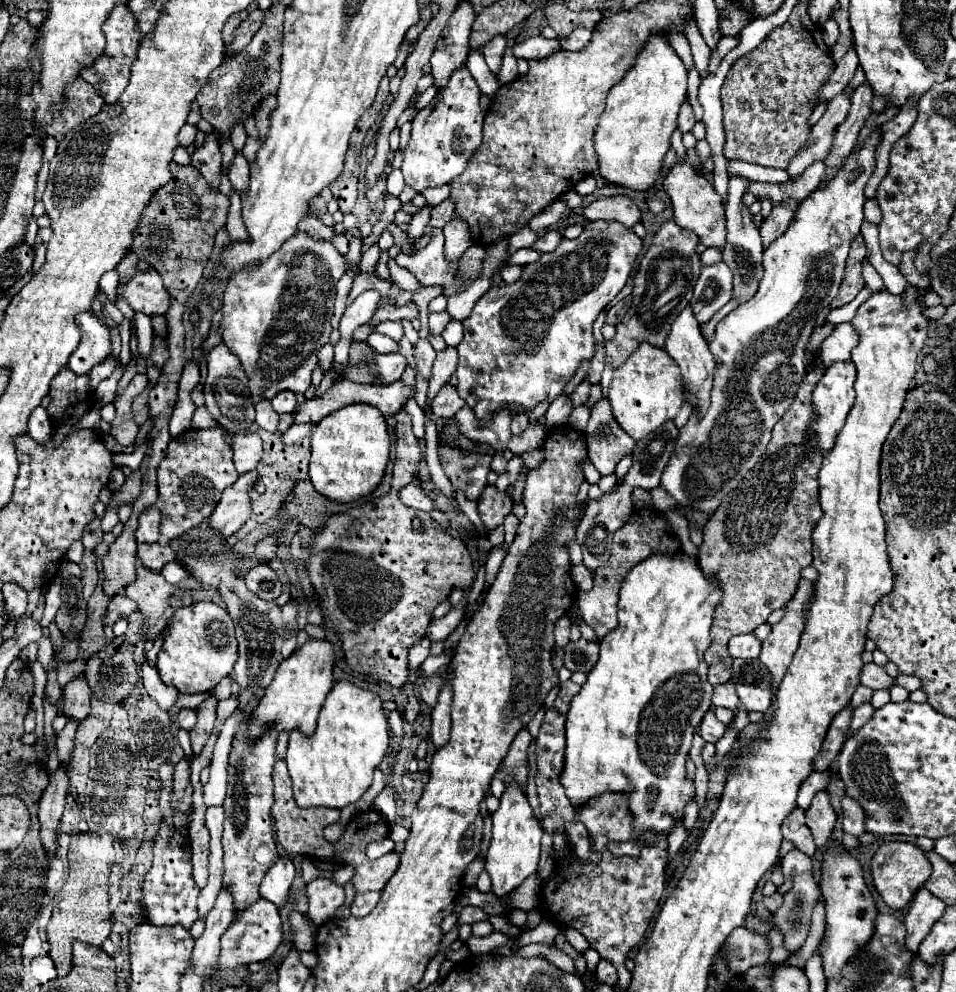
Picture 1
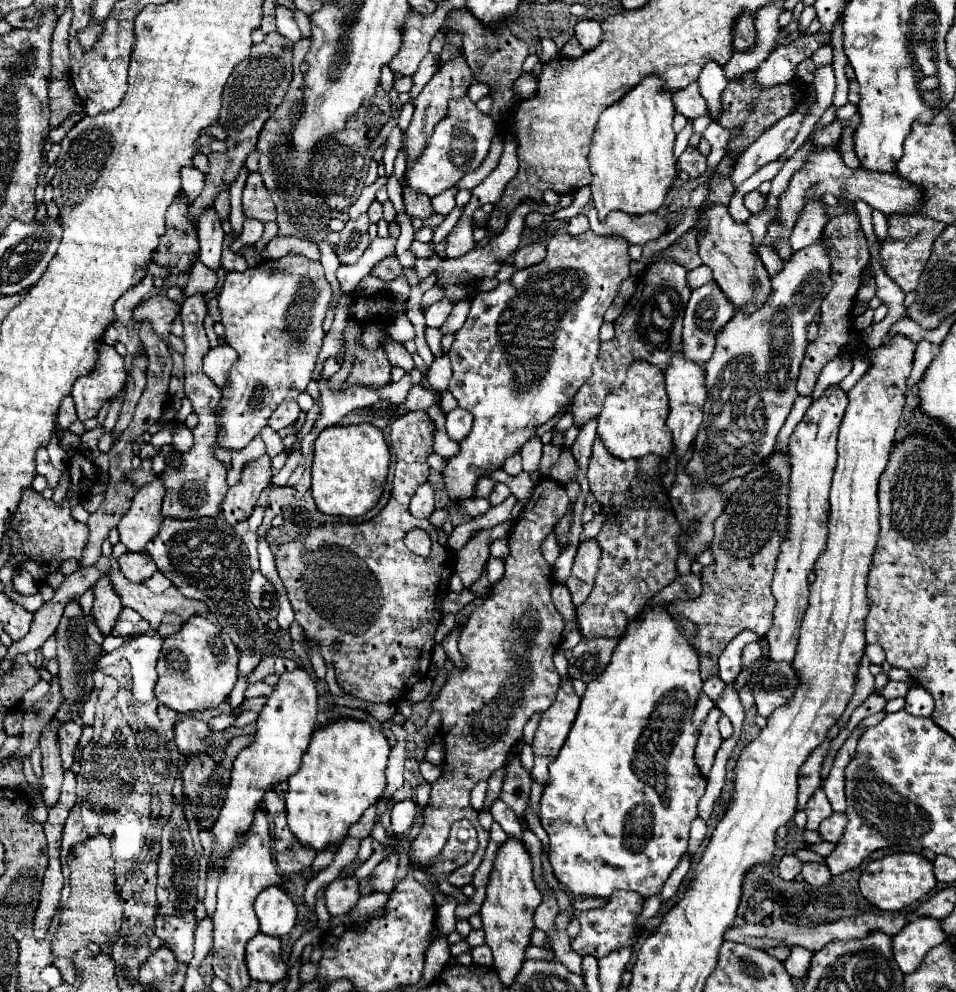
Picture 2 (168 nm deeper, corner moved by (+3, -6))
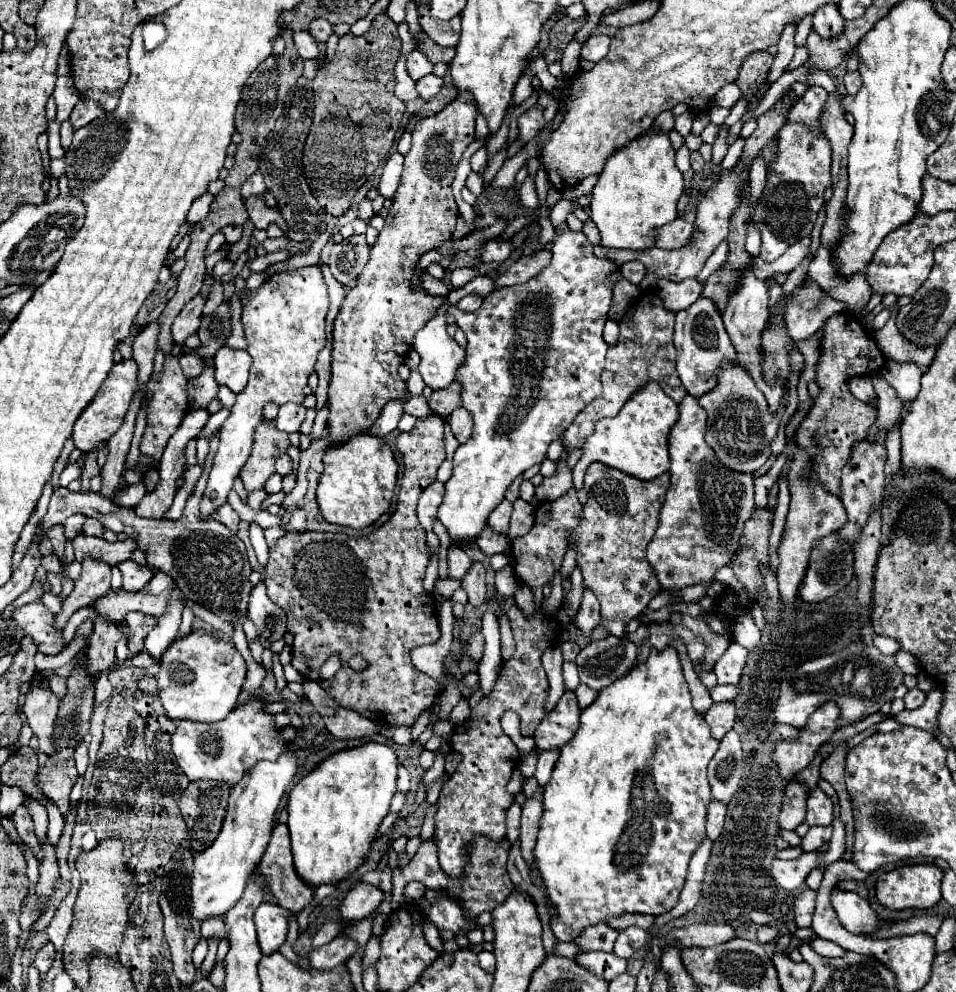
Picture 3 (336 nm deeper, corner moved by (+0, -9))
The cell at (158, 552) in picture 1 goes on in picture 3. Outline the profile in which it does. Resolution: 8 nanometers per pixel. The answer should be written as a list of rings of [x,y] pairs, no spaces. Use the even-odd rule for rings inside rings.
[[[131,559],[119,563],[119,569],[123,573],[123,589],[127,589],[127,591],[141,591],[153,577],[151,567],[139,565]]]

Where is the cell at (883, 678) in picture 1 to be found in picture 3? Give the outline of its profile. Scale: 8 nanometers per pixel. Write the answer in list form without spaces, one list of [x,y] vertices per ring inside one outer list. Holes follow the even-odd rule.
[[[917,687],[915,689],[909,689],[907,695],[903,697],[903,701],[905,701],[905,707],[907,709],[917,709],[917,707],[921,707],[925,703],[925,693],[919,691]]]

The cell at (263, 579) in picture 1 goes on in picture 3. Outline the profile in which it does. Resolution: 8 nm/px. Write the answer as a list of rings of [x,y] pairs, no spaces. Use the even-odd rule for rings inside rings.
[[[259,581],[249,595],[249,617],[259,631],[259,643],[263,647],[271,647],[275,639],[287,633],[287,615],[269,599],[263,581]]]

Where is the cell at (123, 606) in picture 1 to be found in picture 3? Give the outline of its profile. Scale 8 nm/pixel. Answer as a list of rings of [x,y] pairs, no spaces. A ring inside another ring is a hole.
[[[129,613],[127,619],[125,619],[125,625],[129,627],[129,633],[127,633],[127,647],[131,653],[139,653],[143,651],[143,641],[145,641],[145,635],[147,631],[151,631],[155,627],[157,619],[155,617],[149,617],[149,615],[143,615],[143,613]]]

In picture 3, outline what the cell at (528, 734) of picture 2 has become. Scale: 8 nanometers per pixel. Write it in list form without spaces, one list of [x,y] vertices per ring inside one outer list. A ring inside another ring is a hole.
[[[533,749],[520,763],[519,769],[524,777],[531,777],[536,770],[536,763],[539,753],[536,749]]]

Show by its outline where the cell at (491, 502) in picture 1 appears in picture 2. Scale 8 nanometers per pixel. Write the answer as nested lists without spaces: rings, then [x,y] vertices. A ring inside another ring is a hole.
[[[504,522],[490,530],[480,530],[476,536],[468,540],[468,544],[456,552],[456,574],[462,578],[464,588],[470,588],[482,574],[488,558],[490,558],[490,544],[498,538],[508,538],[512,530],[512,522]]]

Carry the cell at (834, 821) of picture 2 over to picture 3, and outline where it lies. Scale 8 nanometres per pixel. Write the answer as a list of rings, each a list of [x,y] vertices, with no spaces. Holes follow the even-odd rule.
[[[827,825],[827,827],[811,827],[809,833],[803,837],[801,847],[805,851],[817,851],[823,843],[827,843],[831,839],[831,833],[833,833],[831,825]]]

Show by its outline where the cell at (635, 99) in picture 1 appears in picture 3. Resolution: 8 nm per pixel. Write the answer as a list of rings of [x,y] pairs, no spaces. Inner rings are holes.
[[[645,131],[615,151],[595,187],[591,219],[601,231],[601,245],[643,251],[653,247],[653,229],[677,217],[677,201],[683,193],[683,175],[675,165],[675,149],[665,131]]]

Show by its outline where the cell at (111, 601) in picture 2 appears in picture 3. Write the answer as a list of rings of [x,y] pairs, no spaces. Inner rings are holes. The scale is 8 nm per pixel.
[[[105,615],[95,617],[95,627],[89,639],[87,659],[91,667],[91,675],[99,675],[103,671],[109,671],[109,667],[115,661],[115,643],[123,637],[123,623],[111,621]]]

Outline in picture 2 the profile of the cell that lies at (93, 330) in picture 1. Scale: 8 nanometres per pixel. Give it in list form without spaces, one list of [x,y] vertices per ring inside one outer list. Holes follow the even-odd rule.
[[[100,344],[98,348],[98,362],[96,362],[96,368],[88,374],[88,376],[82,376],[76,384],[74,384],[74,390],[72,390],[72,398],[74,398],[74,406],[76,406],[76,414],[78,414],[78,420],[84,422],[88,418],[96,418],[100,408],[108,402],[108,400],[114,400],[118,396],[118,392],[124,388],[126,384],[126,366],[124,366],[124,358],[108,344]]]

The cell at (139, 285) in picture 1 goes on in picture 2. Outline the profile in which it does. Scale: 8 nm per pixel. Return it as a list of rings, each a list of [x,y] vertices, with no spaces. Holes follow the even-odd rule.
[[[154,296],[154,298],[148,298],[146,302],[142,302],[136,310],[134,310],[134,318],[136,320],[150,320],[152,322],[152,328],[158,336],[162,336],[166,342],[168,342],[168,334],[170,334],[170,326],[174,322],[174,318],[178,316],[180,312],[180,304],[170,300],[168,296]]]

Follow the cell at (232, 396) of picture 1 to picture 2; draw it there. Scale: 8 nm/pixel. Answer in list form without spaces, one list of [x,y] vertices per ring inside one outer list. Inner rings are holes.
[[[228,344],[216,346],[204,356],[204,372],[210,376],[210,380],[216,386],[222,388],[226,384],[228,370],[236,360],[238,360],[238,356],[236,356],[234,348],[231,348]]]

